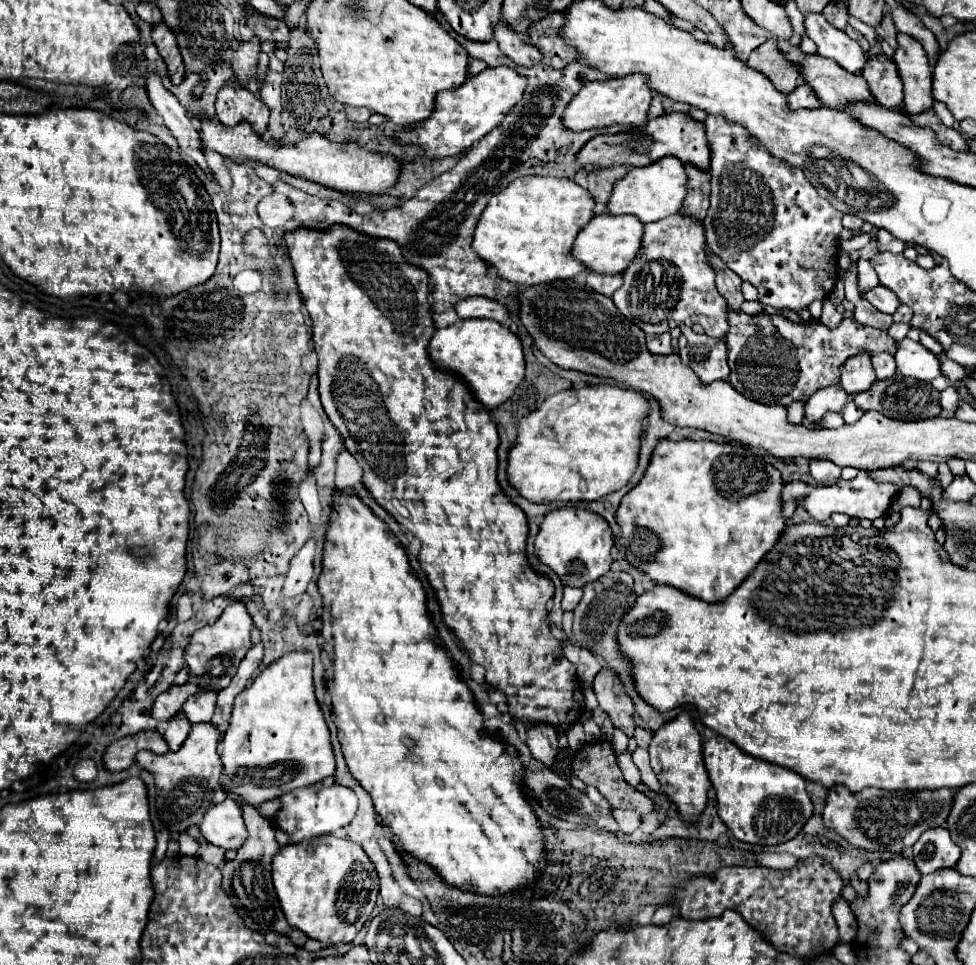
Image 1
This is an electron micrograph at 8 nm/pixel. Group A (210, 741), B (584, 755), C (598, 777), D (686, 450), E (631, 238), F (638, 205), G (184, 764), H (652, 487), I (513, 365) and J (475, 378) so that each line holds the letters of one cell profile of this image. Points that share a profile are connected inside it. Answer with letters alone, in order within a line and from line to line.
A G
B C
D H
E
F
I J

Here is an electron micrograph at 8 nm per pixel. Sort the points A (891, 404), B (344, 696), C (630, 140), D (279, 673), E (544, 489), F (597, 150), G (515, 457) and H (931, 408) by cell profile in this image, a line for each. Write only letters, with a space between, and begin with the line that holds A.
A H
B
C F
D
E G

